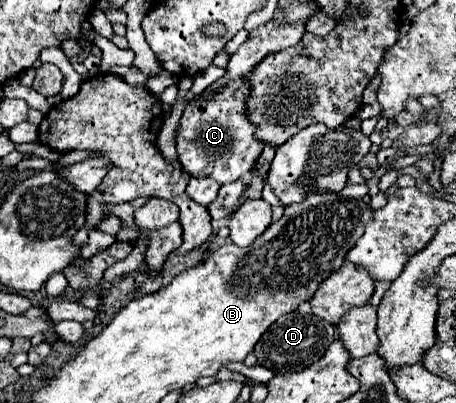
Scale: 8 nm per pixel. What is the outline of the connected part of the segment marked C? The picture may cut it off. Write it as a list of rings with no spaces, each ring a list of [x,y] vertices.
[[[244,76],[228,80],[228,84],[216,88],[212,94],[206,92],[198,94],[184,108],[176,148],[178,158],[190,176],[210,176],[220,184],[228,184],[236,182],[256,166],[266,144],[254,136],[256,126],[244,118],[248,98],[250,98],[250,82]]]

